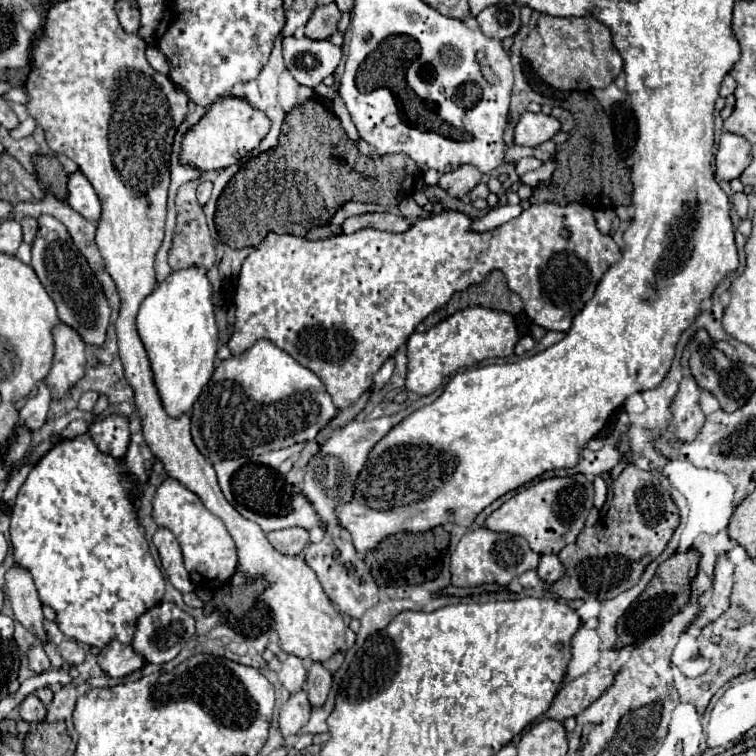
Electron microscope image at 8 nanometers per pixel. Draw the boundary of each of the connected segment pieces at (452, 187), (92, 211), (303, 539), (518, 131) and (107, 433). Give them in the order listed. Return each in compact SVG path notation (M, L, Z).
M459 166L453 172L441 174L439 186L453 198L465 198L481 180L481 172L475 166Z
M69 174L69 198L67 204L79 212L89 222L99 222L101 218L101 202L95 194L91 182L81 174Z
M293 526L285 530L275 530L267 534L267 540L275 550L287 556L297 556L305 546L309 546L309 530Z
M525 112L515 126L515 144L535 148L535 146L551 140L559 130L561 130L561 124L557 118L547 116L543 112L539 112L539 114Z
M109 414L101 420L95 420L87 434L101 452L121 458L129 446L129 418L121 414Z

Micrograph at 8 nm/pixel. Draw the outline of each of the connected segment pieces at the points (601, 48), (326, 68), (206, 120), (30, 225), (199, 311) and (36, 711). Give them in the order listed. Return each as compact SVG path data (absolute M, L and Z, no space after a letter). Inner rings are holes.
M541 14L537 26L525 38L521 54L557 90L601 90L623 70L623 60L611 42L611 30L591 16L551 18Z
M285 38L283 58L291 76L301 84L315 88L327 76L335 74L341 62L341 48L329 40Z
M225 96L217 98L205 116L185 134L181 148L181 162L187 162L199 170L221 170L237 164L245 154L259 146L259 142L267 136L271 128L271 120L261 110L253 108L245 98Z
M21 218L21 226L23 226L23 240L27 242L27 244L33 244L33 240L35 240L35 234L37 234L37 220L33 220L33 218Z
M185 268L171 272L143 300L137 316L137 332L149 354L155 386L163 400L163 408L171 418L187 414L211 380L213 362L219 346L219 330L215 324L213 284L205 268Z
M29 694L23 702L21 702L21 720L29 722L29 724L39 724L45 720L45 706L43 702L35 696L35 694Z

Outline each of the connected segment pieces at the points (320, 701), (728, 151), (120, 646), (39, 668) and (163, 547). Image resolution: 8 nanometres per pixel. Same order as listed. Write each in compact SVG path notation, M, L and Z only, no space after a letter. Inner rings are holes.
M311 664L309 676L307 676L307 694L313 708L321 708L329 696L331 690L331 672L325 670L321 664Z
M723 132L717 152L717 170L715 176L719 180L739 178L741 172L751 162L751 144L733 132Z
M109 642L99 652L97 662L111 678L125 678L147 664L147 660L139 652L135 652L131 644L123 642Z
M37 644L37 646L31 646L27 658L29 658L29 668L31 668L33 672L37 672L37 674L49 670L49 666L51 666L51 662L49 662L43 646L39 646L39 644Z
M159 528L157 534L153 536L153 542L155 542L157 550L159 550L161 564L163 564L165 572L169 574L171 584L179 592L191 592L193 590L193 584L191 584L189 574L187 574L187 570L183 566L183 554L181 554L179 542L173 536L173 532L167 530L167 528Z

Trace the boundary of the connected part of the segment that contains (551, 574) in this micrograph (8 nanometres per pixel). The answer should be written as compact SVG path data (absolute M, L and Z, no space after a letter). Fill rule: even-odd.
M555 554L541 556L539 566L537 566L537 574L545 582L557 582L559 578L563 578L563 564L559 562L559 558Z

